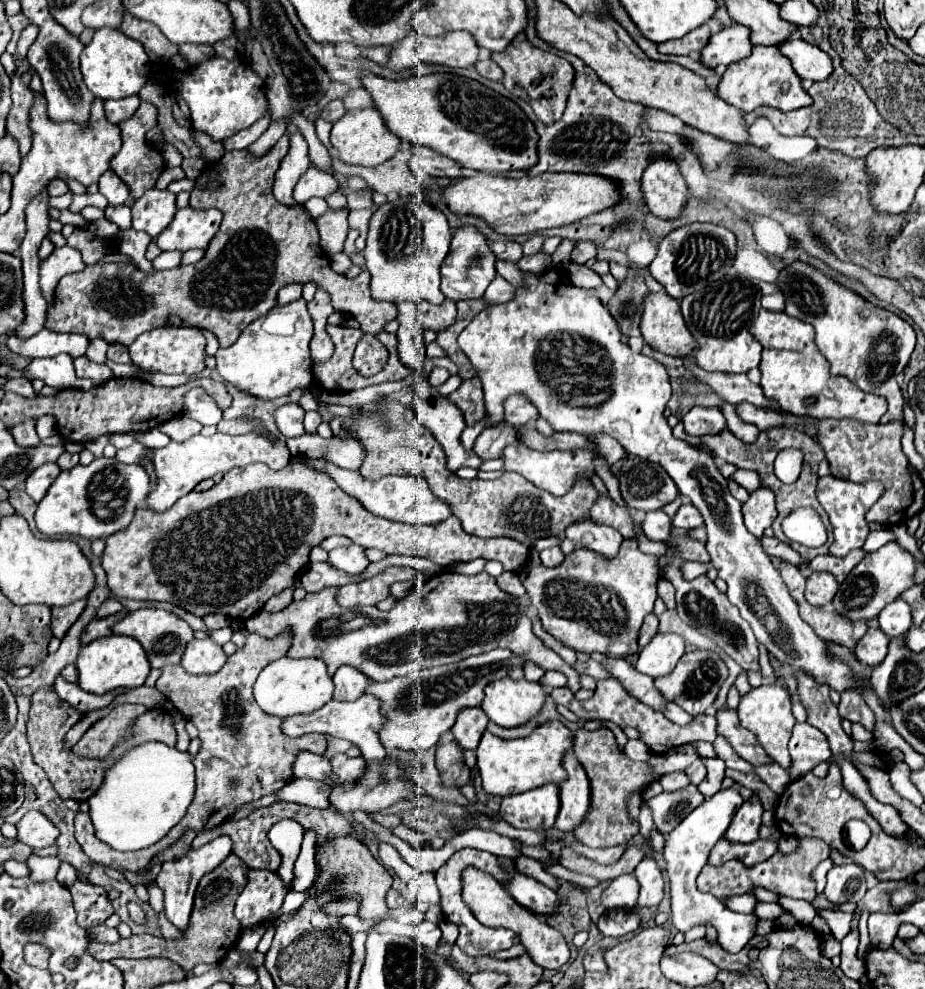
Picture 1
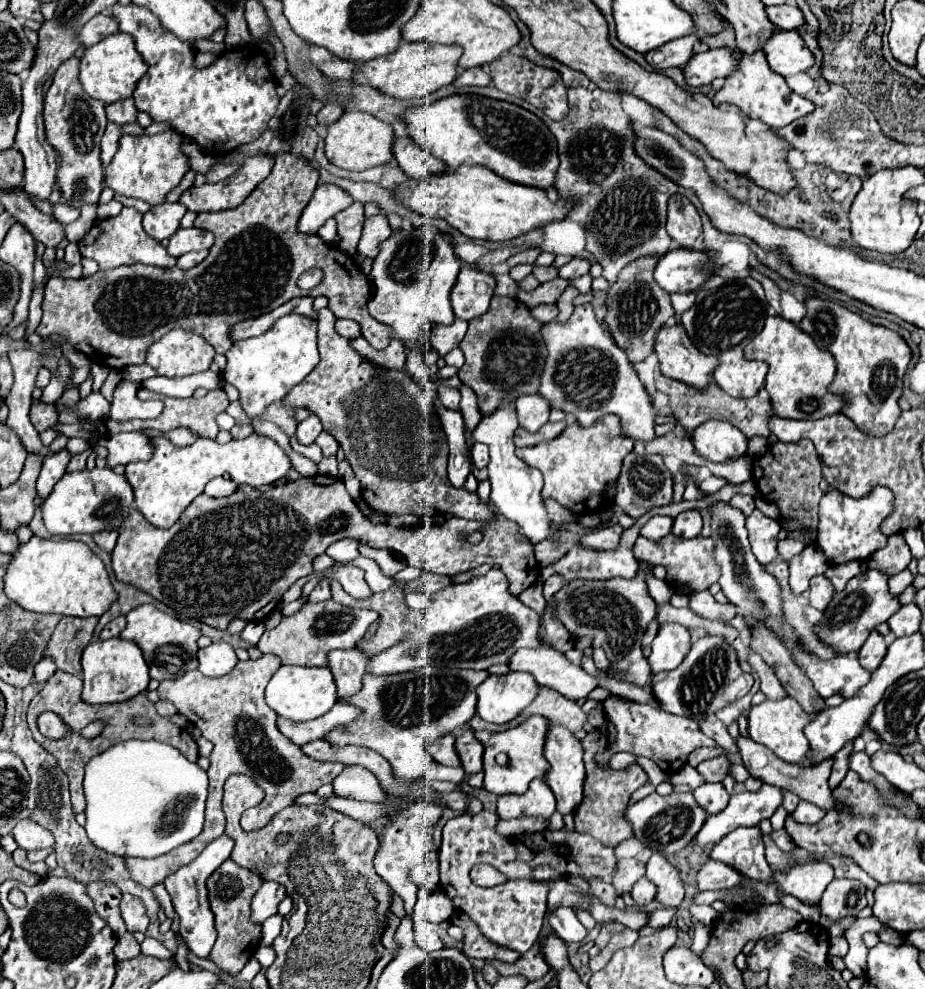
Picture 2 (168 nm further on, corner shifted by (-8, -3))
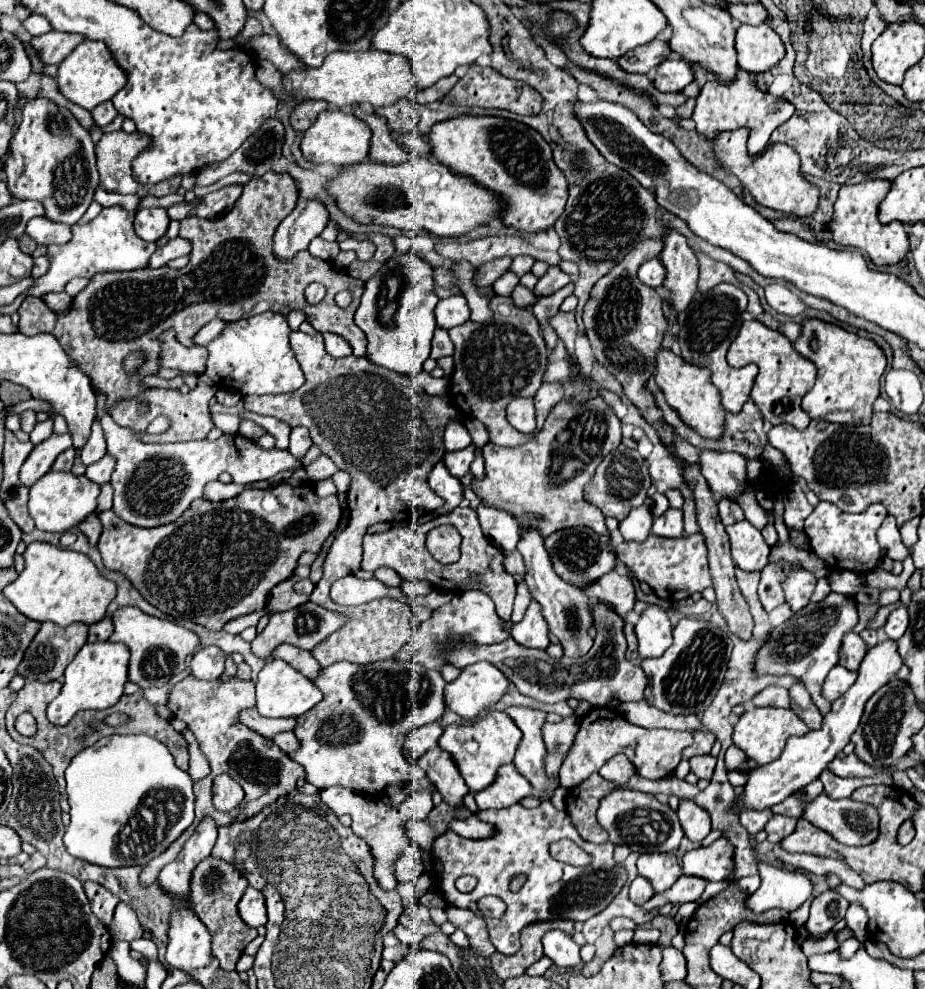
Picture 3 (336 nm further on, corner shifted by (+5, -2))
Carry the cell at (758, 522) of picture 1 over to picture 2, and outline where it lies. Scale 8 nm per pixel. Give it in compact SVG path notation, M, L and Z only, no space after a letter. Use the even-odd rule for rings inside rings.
M754 511L746 519L746 529L748 529L748 541L752 547L752 553L762 565L772 563L778 557L776 543L778 543L778 533L780 533L780 523L766 517L762 511Z

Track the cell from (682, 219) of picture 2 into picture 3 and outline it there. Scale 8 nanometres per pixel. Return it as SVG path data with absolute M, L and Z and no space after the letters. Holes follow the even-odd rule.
M667 228L663 234L663 244L665 248L661 252L661 262L667 270L663 286L671 290L673 306L677 312L681 312L691 304L697 292L697 258L687 244L687 238L673 228Z

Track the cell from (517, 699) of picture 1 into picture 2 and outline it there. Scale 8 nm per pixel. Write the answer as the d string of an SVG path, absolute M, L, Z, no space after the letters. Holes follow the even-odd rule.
M530 673L488 675L478 687L476 713L488 723L508 723L514 719L538 693Z

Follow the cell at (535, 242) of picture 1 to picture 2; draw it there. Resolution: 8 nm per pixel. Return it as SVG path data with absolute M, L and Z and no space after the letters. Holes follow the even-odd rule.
M526 249L526 251L520 251L520 253L512 255L506 263L508 263L510 267L514 267L514 263L534 263L540 253L542 253L540 249Z

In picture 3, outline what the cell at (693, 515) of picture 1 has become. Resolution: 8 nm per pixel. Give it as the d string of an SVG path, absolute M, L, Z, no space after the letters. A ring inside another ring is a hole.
M669 508L665 514L655 518L653 530L655 536L665 536L665 538L679 538L683 534L683 512Z

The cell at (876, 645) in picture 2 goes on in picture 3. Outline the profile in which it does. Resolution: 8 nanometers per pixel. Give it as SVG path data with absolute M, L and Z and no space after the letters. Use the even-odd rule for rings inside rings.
M847 632L839 650L839 664L849 670L857 670L865 652L867 652L867 644L861 640L861 636L855 632Z

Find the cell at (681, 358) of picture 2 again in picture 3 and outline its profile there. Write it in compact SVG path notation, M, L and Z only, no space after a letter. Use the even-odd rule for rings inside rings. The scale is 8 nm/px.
M661 348L657 352L655 364L657 364L655 374L653 374L655 382L663 390L671 408L675 408L679 412L681 420L705 438L719 438L723 422L725 422L725 410L721 406L721 398L719 398L717 388L711 384L711 370L691 366L681 356L677 356L675 352L665 350L665 348Z

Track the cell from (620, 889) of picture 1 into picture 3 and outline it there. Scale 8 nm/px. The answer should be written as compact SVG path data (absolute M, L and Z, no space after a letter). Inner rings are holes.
M637 876L637 878L631 882L631 886L629 886L629 900L631 900L633 904L643 904L643 902L647 902L651 896L653 896L653 888L651 888L649 880L643 878L643 876Z

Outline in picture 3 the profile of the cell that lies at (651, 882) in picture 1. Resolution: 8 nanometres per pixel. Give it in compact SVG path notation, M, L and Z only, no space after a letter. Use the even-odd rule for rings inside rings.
M641 854L637 870L651 882L655 894L667 892L667 888L671 888L681 876L681 864L675 854Z

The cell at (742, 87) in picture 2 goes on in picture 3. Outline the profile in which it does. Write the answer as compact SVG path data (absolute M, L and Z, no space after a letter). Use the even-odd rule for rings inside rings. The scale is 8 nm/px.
M737 68L735 80L731 80L729 84L723 84L715 78L707 80L707 84L701 88L701 92L697 96L697 106L695 106L695 112L691 118L697 124L697 132L703 134L707 140L713 138L721 130L735 130L735 128L747 126L751 130L747 148L751 154L757 154L767 146L773 130L779 124L783 124L793 112L795 112L795 106L789 100L775 98L769 92L761 90L751 80L751 74L747 74L747 70Z

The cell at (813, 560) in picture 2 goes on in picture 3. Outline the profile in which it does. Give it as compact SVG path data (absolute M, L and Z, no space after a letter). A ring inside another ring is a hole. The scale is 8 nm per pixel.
M777 562L777 564L767 564L761 570L761 582L759 582L759 600L767 612L783 604L783 580L787 580L791 570L799 570L799 564L789 564L789 562Z

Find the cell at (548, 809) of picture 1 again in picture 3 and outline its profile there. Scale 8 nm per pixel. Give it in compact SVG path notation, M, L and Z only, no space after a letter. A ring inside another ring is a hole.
M507 764L499 768L499 774L491 784L491 788L477 792L475 800L479 810L489 810L489 808L499 810L499 808L509 808L529 796L533 796L531 784L527 784L527 780L517 772L515 764Z

